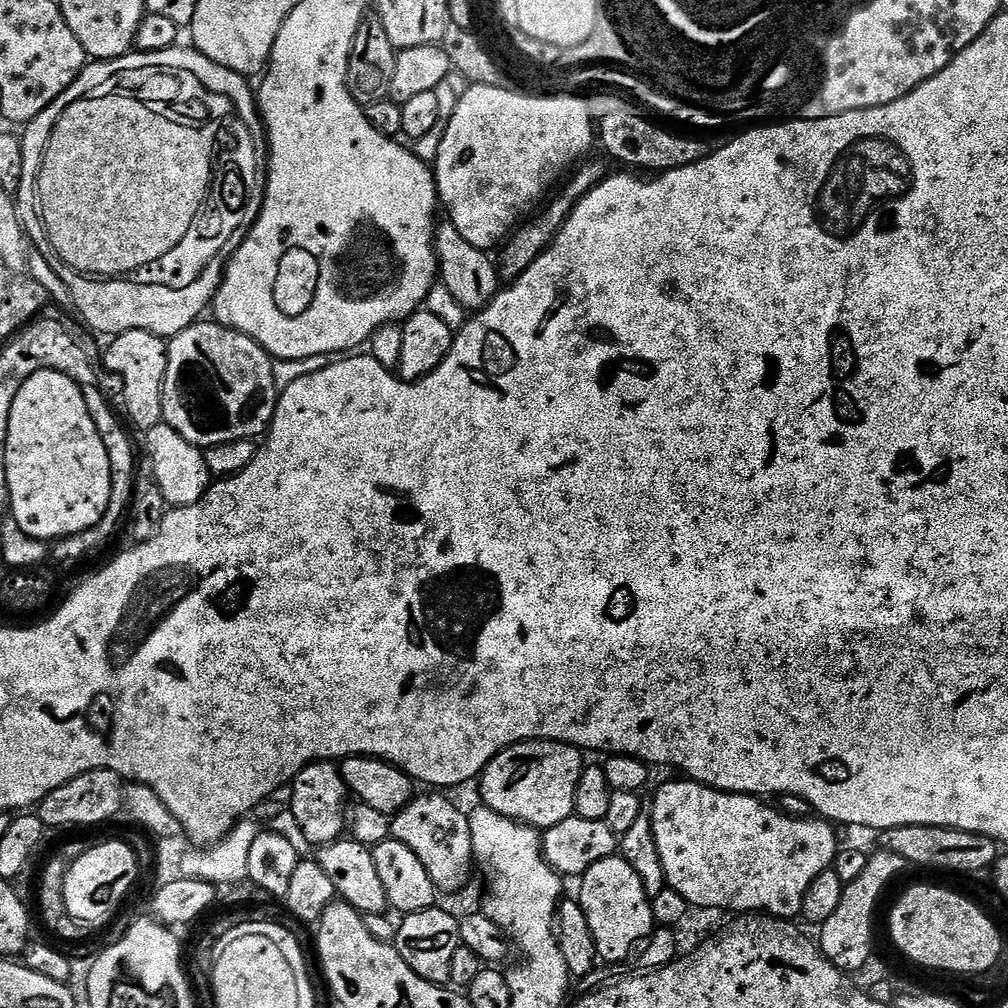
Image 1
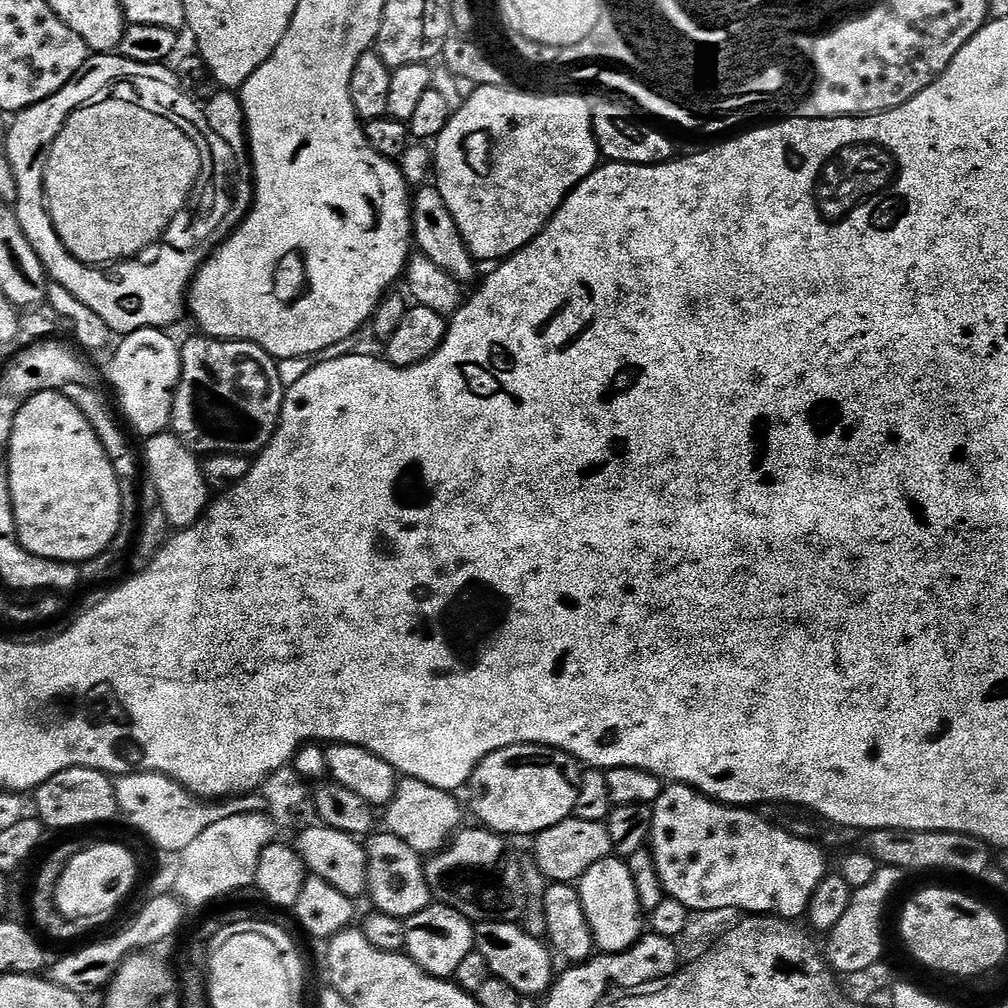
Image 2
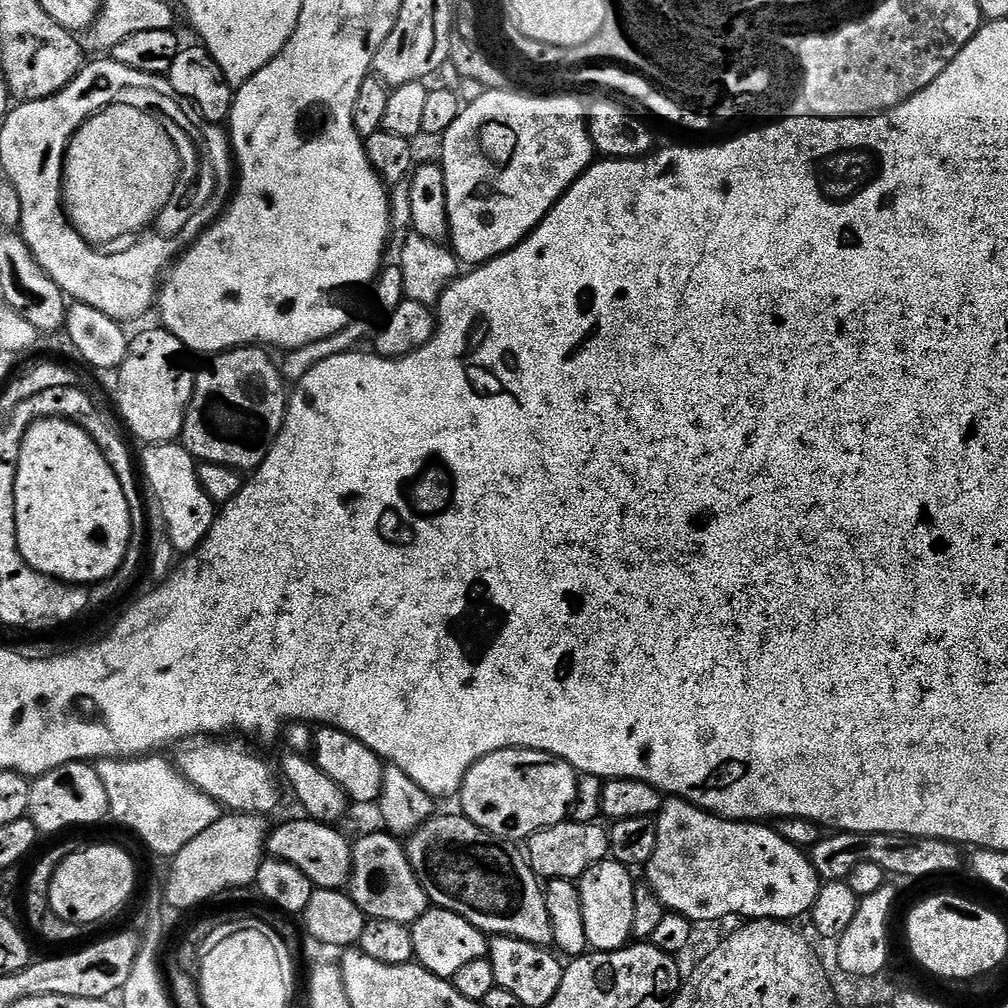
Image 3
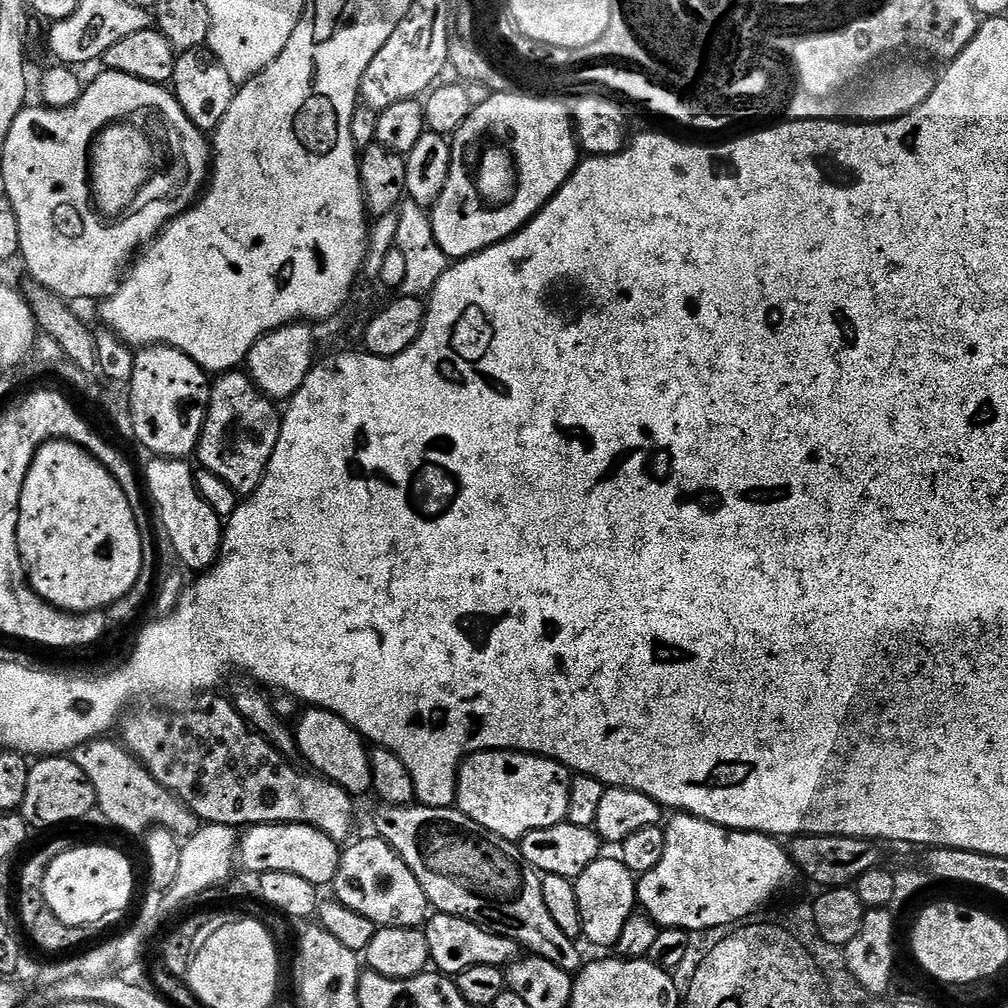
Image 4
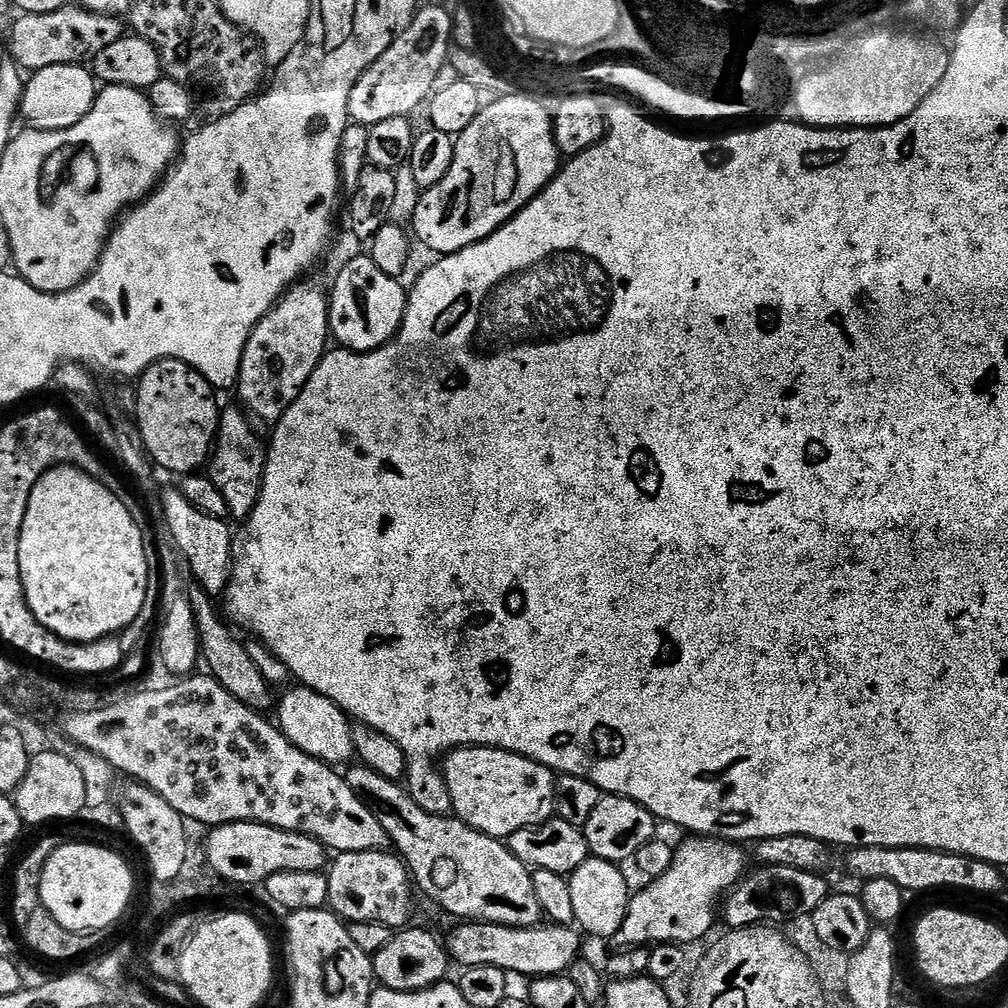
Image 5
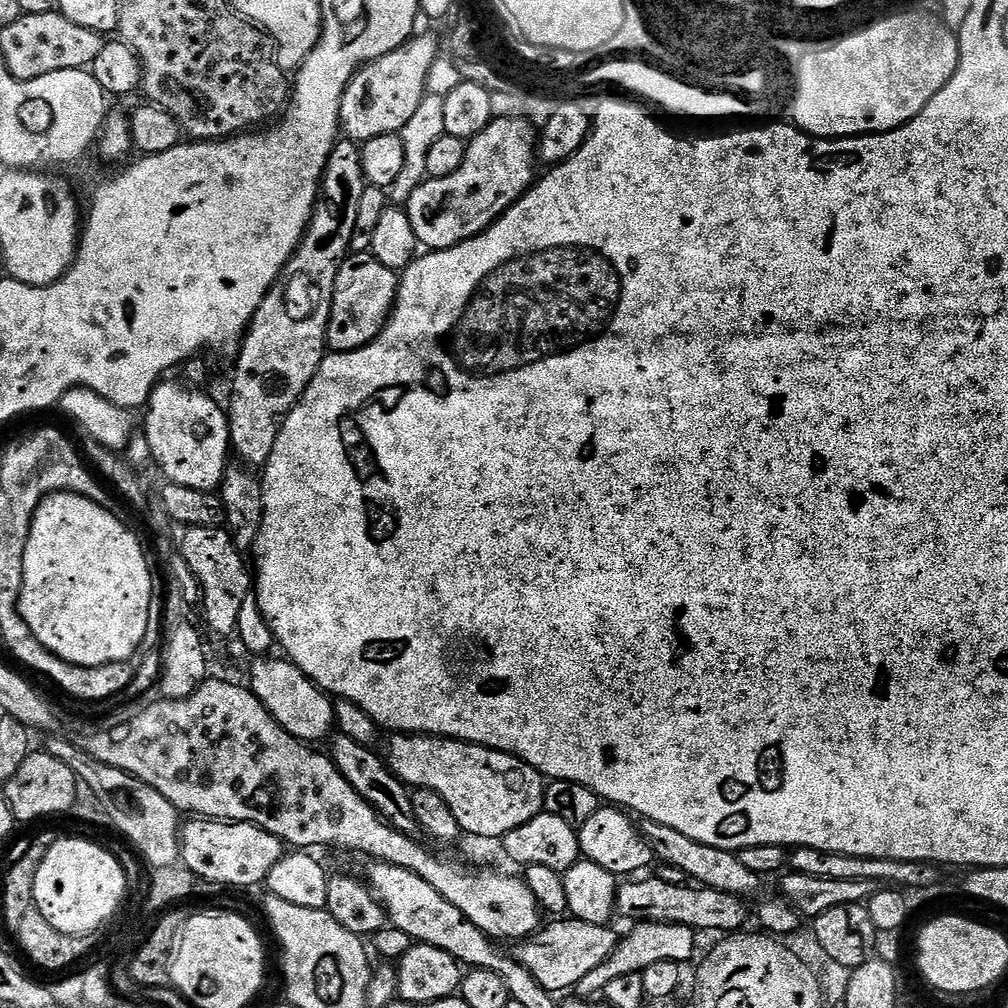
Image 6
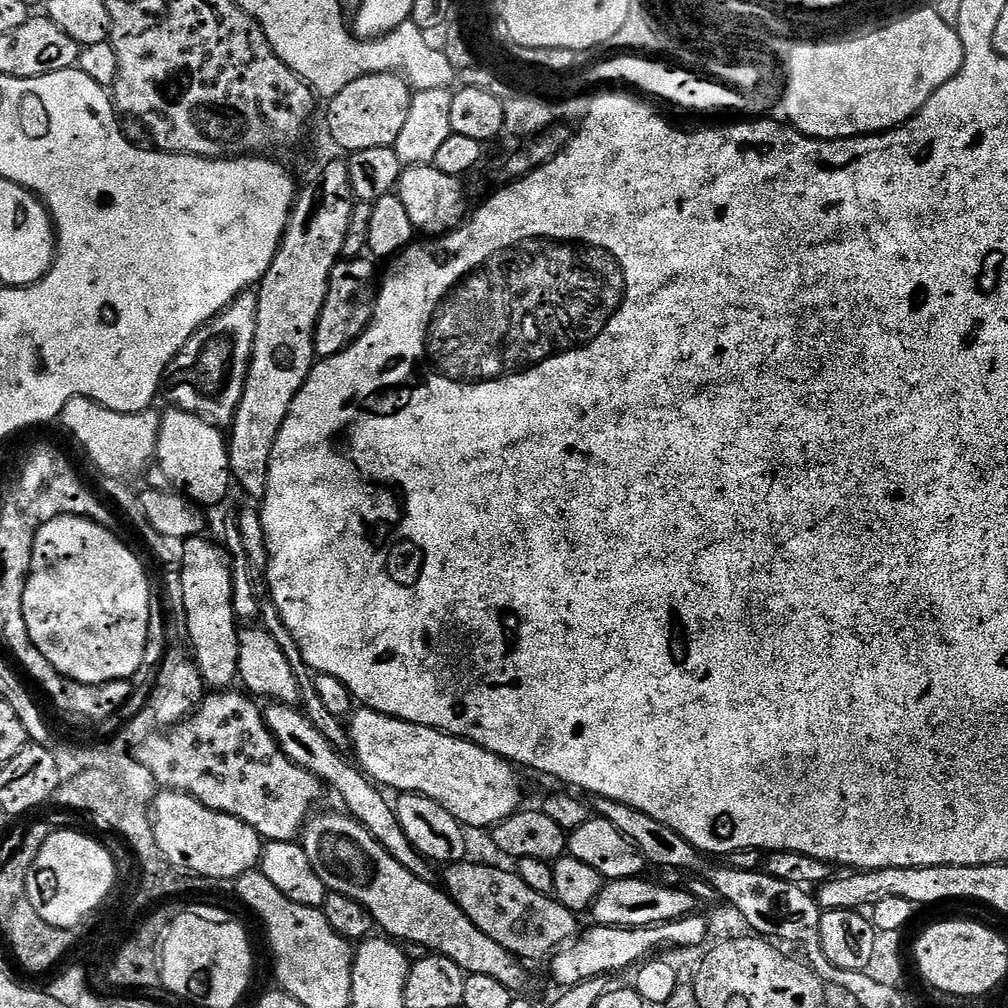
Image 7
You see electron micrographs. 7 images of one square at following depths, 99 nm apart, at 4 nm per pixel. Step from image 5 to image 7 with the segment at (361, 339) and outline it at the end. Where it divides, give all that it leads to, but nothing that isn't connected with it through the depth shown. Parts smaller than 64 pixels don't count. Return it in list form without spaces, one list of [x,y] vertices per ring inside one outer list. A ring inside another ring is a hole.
[[[368,258],[359,260],[341,259],[330,274],[330,286],[326,294],[326,302],[322,306],[322,314],[316,323],[314,346],[317,357],[333,356],[349,348],[355,340],[367,330],[372,320],[372,311],[376,309],[376,293],[378,276],[376,268]]]

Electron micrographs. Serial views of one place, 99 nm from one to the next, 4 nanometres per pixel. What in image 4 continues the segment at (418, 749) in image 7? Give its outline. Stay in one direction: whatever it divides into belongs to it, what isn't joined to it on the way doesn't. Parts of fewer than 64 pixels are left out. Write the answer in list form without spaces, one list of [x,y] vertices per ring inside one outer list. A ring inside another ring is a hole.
[[[493,750],[475,752],[468,757],[456,778],[456,803],[466,818],[478,822],[486,831],[500,836],[504,840],[519,842],[526,834],[534,830],[546,830],[546,826],[558,826],[568,818],[570,806],[570,772],[564,765],[548,756],[534,756],[530,752],[511,750]]]

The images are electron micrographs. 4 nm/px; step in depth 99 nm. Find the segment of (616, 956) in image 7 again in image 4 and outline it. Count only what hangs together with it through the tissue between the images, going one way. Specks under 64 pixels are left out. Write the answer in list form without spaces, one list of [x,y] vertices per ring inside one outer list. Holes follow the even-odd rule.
[[[445,912],[429,915],[422,931],[426,946],[430,946],[430,961],[435,971],[449,978],[454,978],[462,970],[470,970],[470,966],[507,966],[522,952],[520,945],[510,938],[488,932],[466,918],[458,918]]]

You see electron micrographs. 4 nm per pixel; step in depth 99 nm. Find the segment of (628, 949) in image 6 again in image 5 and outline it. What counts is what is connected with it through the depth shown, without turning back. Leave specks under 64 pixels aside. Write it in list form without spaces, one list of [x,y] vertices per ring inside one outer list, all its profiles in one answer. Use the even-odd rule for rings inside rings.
[[[688,838],[681,848],[675,849],[675,856],[668,872],[656,878],[649,879],[640,893],[633,895],[628,902],[628,913],[614,938],[615,947],[620,950],[643,948],[657,944],[678,944],[685,946],[696,940],[705,939],[712,928],[712,923],[718,920],[718,909],[728,893],[744,879],[744,852],[739,843],[729,842],[719,838]]]

